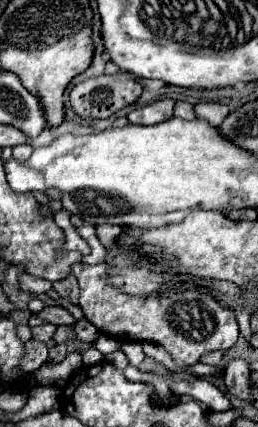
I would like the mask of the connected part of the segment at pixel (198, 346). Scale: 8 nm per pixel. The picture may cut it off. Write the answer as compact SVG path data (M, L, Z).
M73 264L73 274L77 276L81 294L79 294L79 306L85 314L85 318L105 336L111 336L115 340L121 342L153 342L163 346L171 358L175 360L177 366L189 368L193 364L199 362L199 358L207 352L213 350L229 350L235 346L237 342L237 334L239 334L239 326L235 320L235 314L221 306L209 292L205 292L203 288L193 288L193 290L185 290L183 286L179 286L177 290L169 288L159 292L153 292L149 296L131 296L125 292L119 292L119 288L113 288L113 284L109 284L109 272L113 266L109 264L97 264L97 266L89 266L89 264Z

